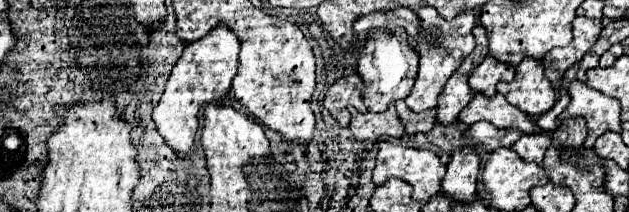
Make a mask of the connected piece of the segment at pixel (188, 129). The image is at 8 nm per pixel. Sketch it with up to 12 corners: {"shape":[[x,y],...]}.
{"shape":[[221,25],[189,43],[153,111],[177,155],[195,151],[199,111],[221,103],[239,41]]}

